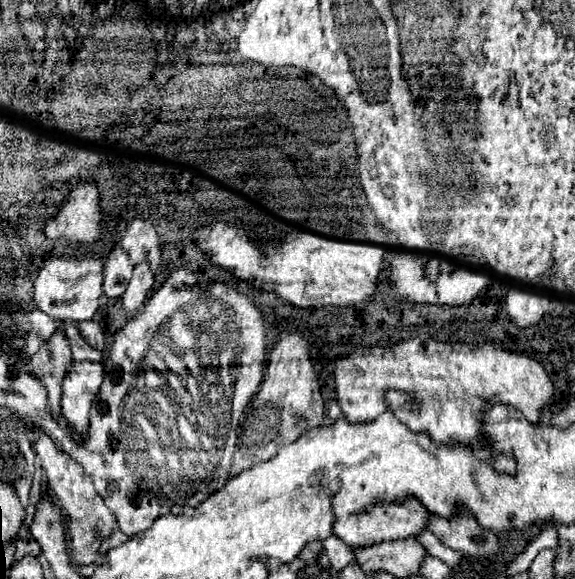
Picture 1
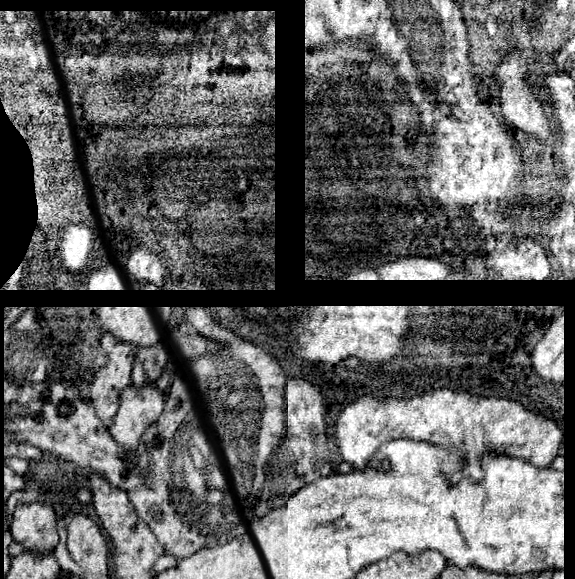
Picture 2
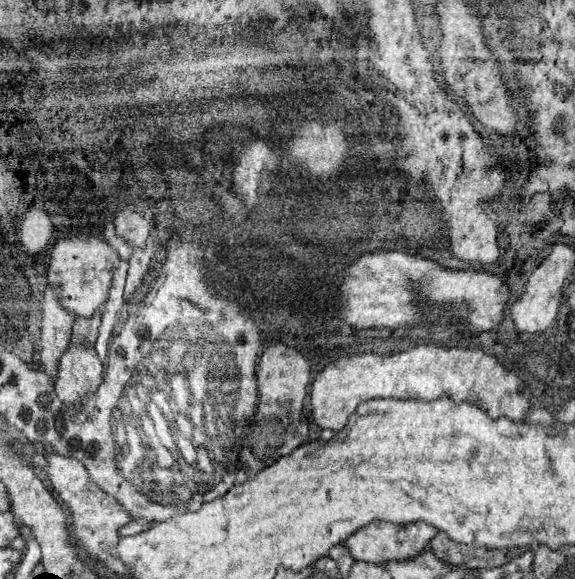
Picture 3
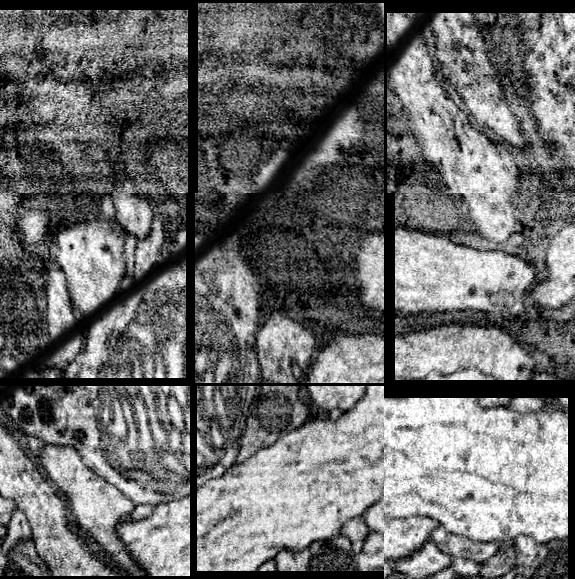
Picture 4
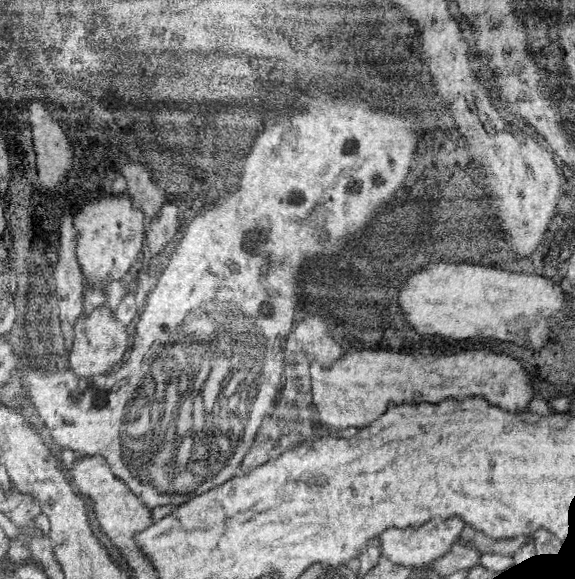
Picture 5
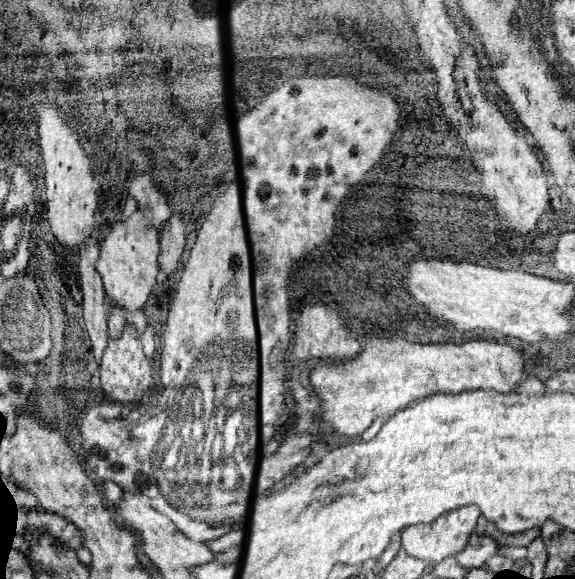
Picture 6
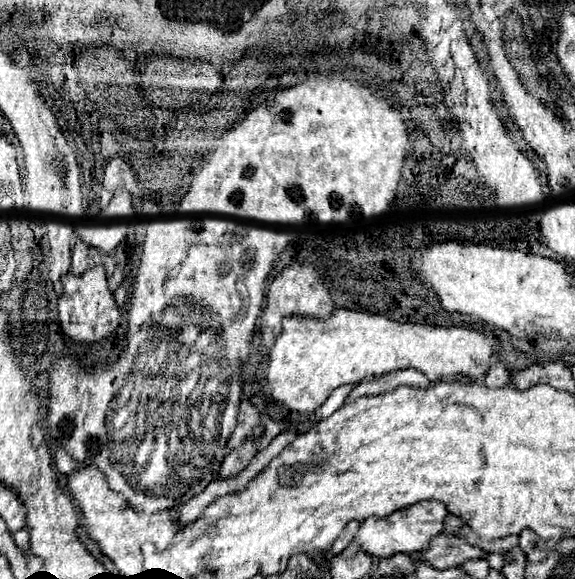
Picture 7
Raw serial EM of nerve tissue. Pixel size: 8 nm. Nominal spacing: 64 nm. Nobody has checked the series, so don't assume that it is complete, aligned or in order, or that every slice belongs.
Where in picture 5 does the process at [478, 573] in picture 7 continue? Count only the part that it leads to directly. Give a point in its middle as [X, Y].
[478, 575]

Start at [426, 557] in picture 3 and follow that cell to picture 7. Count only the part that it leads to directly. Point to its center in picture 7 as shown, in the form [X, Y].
[448, 551]

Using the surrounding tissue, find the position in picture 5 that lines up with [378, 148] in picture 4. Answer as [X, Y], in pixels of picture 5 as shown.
[413, 176]

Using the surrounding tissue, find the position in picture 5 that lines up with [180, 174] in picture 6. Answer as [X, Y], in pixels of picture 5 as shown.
[171, 155]

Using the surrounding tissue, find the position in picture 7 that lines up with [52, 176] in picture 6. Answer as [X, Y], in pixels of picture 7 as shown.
[32, 167]

